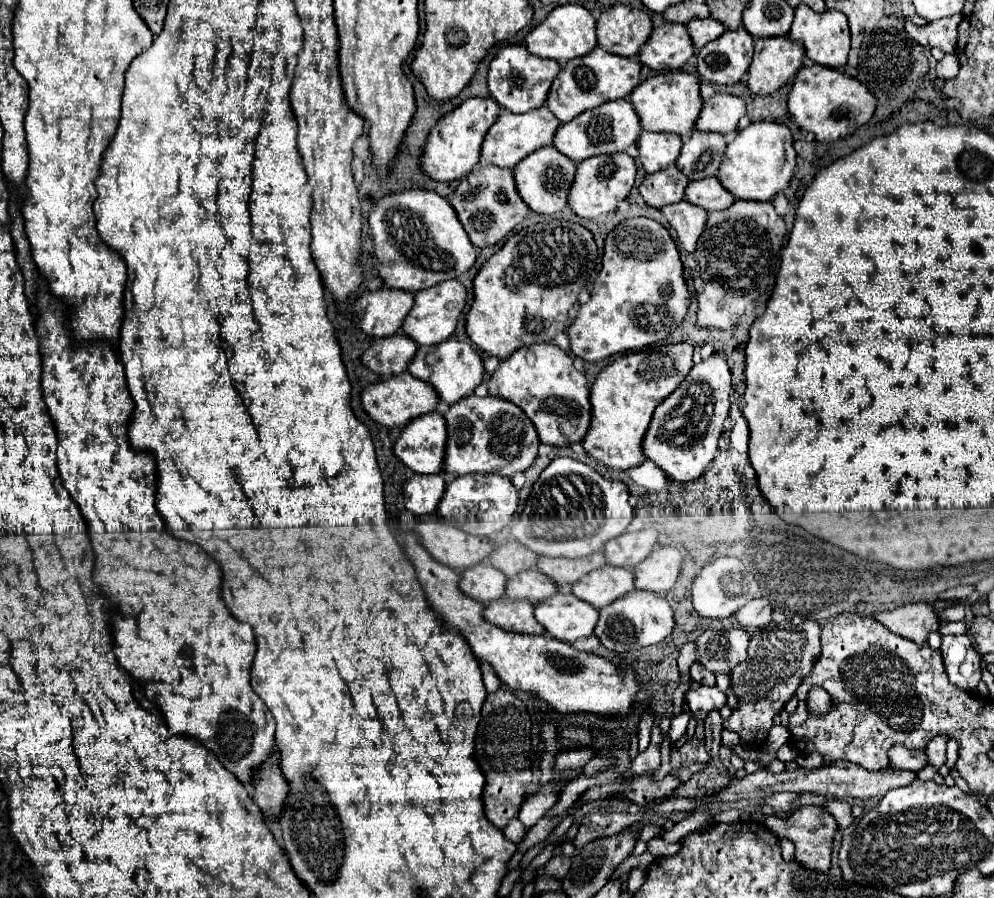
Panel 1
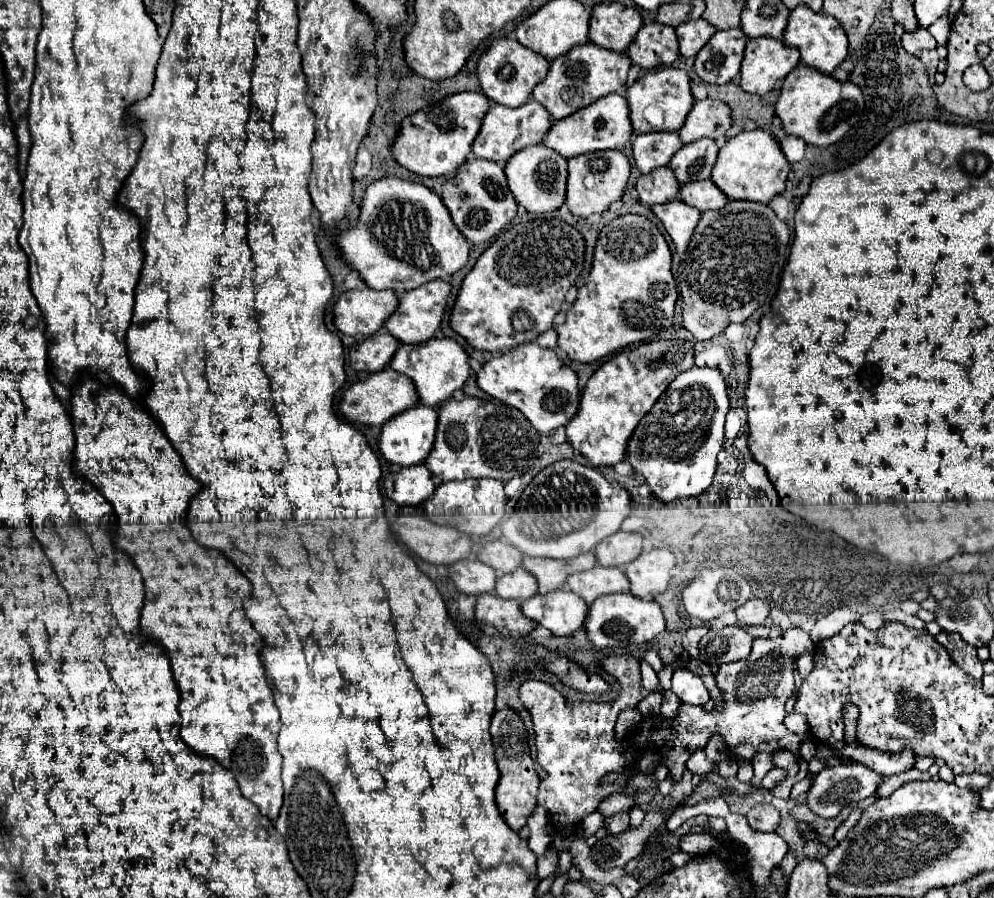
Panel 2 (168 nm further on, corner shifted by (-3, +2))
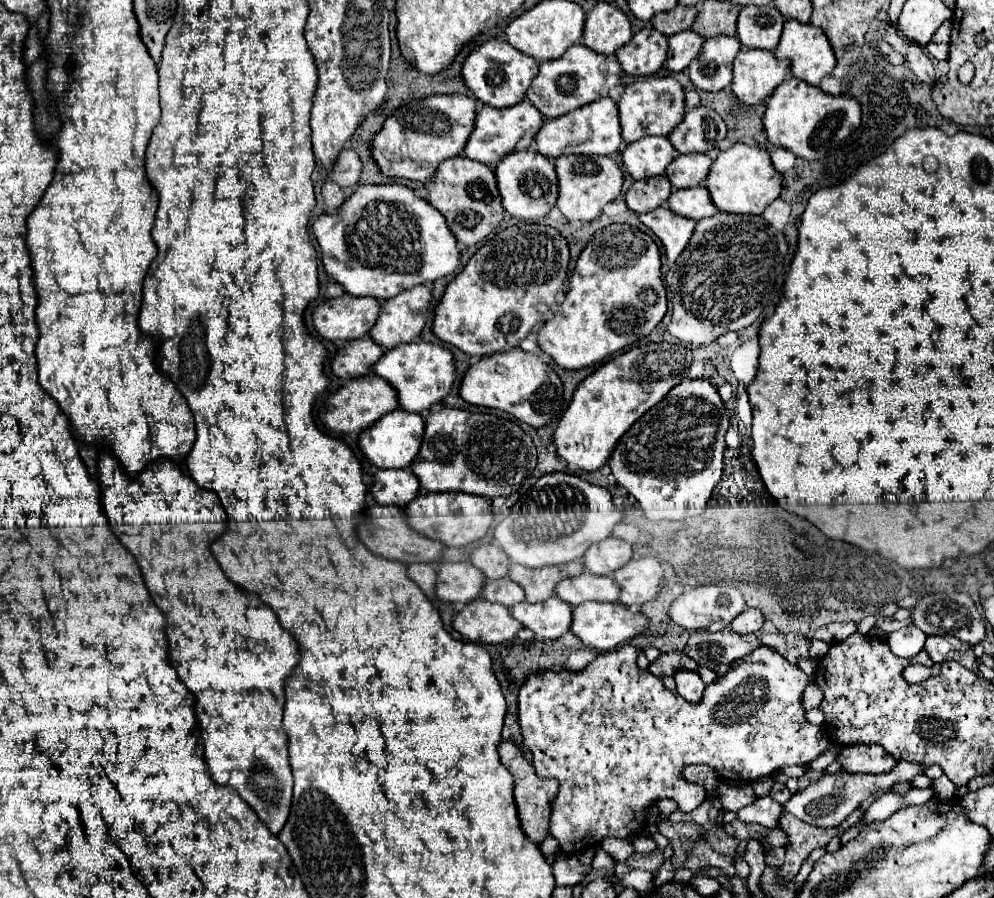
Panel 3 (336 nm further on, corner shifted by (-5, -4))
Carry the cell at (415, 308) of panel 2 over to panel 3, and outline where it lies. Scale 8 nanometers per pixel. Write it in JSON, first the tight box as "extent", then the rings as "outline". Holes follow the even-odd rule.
{"extent":[370,286,432,350],"outline":[[[426,286],[404,290],[382,302],[382,312],[370,330],[370,338],[390,350],[420,338],[430,312],[432,292]]]}

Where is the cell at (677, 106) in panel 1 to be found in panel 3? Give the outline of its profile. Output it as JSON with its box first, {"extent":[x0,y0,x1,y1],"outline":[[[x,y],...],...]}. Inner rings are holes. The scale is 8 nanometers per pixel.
{"extent":[618,76,686,144],"outline":[[[660,76],[660,78],[646,78],[632,82],[626,86],[624,94],[620,96],[618,102],[620,110],[620,124],[622,124],[622,138],[630,144],[646,134],[656,134],[656,136],[668,136],[672,128],[684,118],[686,112],[686,100],[684,100],[684,88],[682,84],[672,78],[672,76]]]}

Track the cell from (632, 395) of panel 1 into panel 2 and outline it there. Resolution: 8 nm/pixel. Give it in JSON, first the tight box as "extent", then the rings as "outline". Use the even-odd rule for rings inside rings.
{"extent":[566,340,694,466],"outline":[[[652,340],[618,352],[586,382],[578,412],[566,424],[566,440],[592,466],[612,466],[624,460],[622,450],[626,450],[626,438],[630,438],[634,426],[638,426],[638,422],[650,412],[668,384],[692,366],[694,346],[686,340]]]}

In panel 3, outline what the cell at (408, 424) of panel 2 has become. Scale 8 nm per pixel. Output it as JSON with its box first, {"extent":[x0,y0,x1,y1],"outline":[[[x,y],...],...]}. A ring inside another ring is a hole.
{"extent":[360,410,424,468],"outline":[[[394,410],[382,416],[380,422],[372,424],[360,434],[360,448],[364,456],[378,468],[408,468],[416,454],[420,452],[420,440],[424,436],[424,418],[420,414],[408,414],[404,410]]]}

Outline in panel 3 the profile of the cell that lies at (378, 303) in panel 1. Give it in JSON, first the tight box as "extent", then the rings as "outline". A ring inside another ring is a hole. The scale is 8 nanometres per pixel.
{"extent":[314,294,380,342],"outline":[[[344,294],[326,300],[314,310],[314,326],[326,340],[348,342],[368,336],[372,324],[376,324],[376,316],[380,316],[380,302],[376,298]]]}

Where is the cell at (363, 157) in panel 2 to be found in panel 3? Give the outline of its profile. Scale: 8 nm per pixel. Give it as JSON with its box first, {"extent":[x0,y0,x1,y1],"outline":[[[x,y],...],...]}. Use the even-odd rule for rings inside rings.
{"extent":[328,148,362,188],"outline":[[[348,148],[346,152],[342,152],[338,156],[334,170],[328,174],[328,180],[336,182],[342,188],[350,188],[360,182],[360,176],[362,176],[360,156],[356,156],[356,152],[352,152],[352,148]]]}

